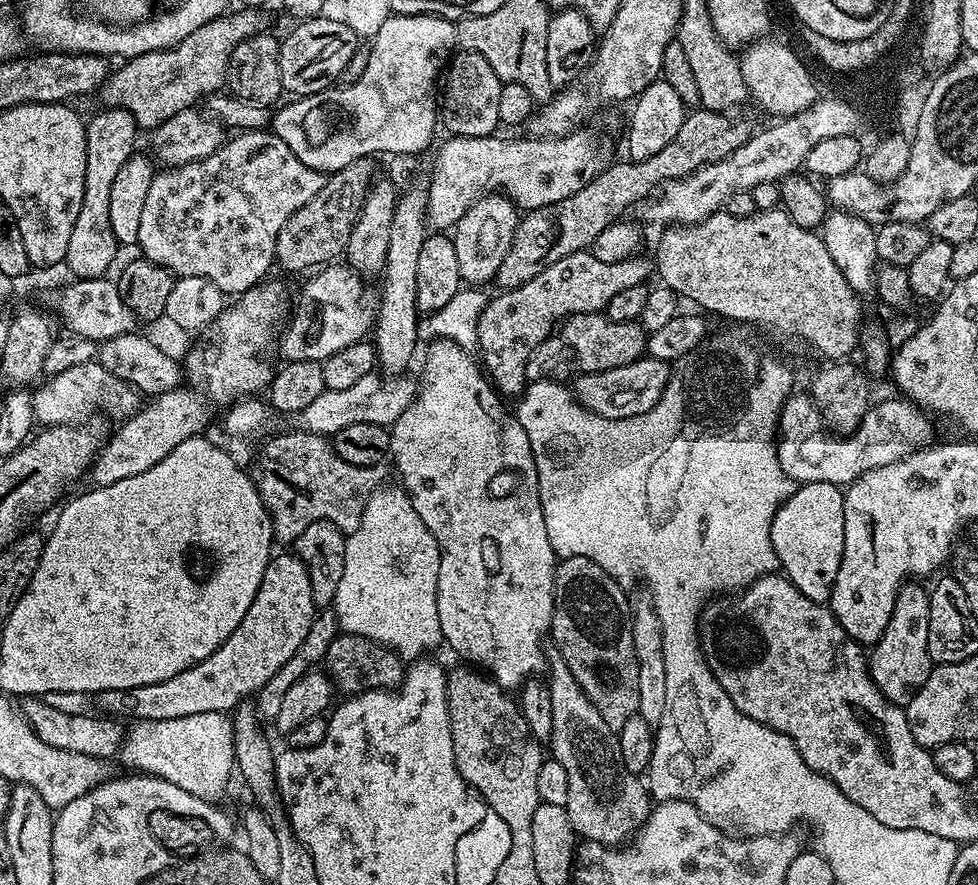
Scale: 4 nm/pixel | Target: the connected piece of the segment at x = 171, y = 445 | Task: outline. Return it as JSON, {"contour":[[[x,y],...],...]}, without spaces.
{"contour":[[[181,386],[155,397],[144,410],[134,412],[105,446],[103,443],[90,469],[90,476],[97,487],[145,473],[172,453],[176,446],[204,432],[210,410],[203,396],[188,387]]]}

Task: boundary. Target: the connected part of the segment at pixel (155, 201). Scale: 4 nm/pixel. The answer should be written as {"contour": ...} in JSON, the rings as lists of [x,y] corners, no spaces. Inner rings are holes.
{"contour":[[[244,130],[232,140],[229,139],[214,154],[210,154],[201,160],[195,160],[189,164],[169,167],[164,173],[153,175],[152,185],[150,186],[150,194],[146,196],[146,206],[142,206],[142,218],[138,222],[138,238],[136,244],[141,248],[143,259],[153,260],[158,266],[167,268],[173,276],[179,278],[189,276],[190,278],[210,278],[210,282],[214,282],[214,286],[218,286],[218,290],[222,290],[226,294],[241,294],[250,290],[261,283],[267,277],[267,272],[274,268],[276,258],[276,243],[278,242],[280,231],[286,226],[286,222],[290,222],[290,218],[298,210],[302,210],[302,206],[306,206],[315,196],[321,195],[325,191],[324,180],[325,173],[314,170],[310,166],[306,166],[294,154],[294,150],[290,150],[290,146],[286,146],[286,142],[282,142],[282,138],[278,138],[266,130]]]}

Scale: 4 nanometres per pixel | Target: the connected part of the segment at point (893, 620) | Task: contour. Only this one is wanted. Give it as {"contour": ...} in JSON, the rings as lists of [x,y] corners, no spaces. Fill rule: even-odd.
{"contour":[[[911,584],[901,587],[894,602],[894,610],[890,614],[890,622],[882,638],[870,652],[872,677],[878,690],[891,704],[901,706],[907,705],[912,695],[924,685],[934,667],[928,649],[930,638],[929,589],[923,588],[920,584]]]}

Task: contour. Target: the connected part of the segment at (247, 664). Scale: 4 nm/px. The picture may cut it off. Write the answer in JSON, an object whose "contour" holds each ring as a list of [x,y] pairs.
{"contour":[[[288,550],[281,556],[280,553],[273,555],[262,574],[258,594],[254,594],[254,602],[250,602],[250,610],[246,610],[240,625],[214,654],[182,670],[174,678],[166,678],[166,682],[101,692],[99,711],[112,718],[125,716],[128,722],[190,718],[190,714],[211,712],[231,713],[231,708],[238,707],[247,696],[255,697],[260,688],[290,662],[294,650],[302,646],[302,638],[306,638],[306,630],[310,630],[317,611],[310,594],[310,574],[306,574],[300,557]]]}

